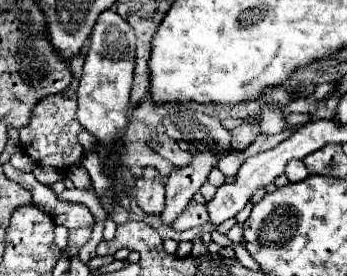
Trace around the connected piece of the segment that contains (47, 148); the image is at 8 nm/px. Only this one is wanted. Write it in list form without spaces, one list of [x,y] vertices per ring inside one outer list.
[[[66,88],[62,94],[46,96],[32,110],[30,122],[20,128],[20,148],[40,166],[52,166],[58,172],[68,172],[74,164],[82,160],[84,148],[78,142],[82,124],[76,118],[76,92]]]

